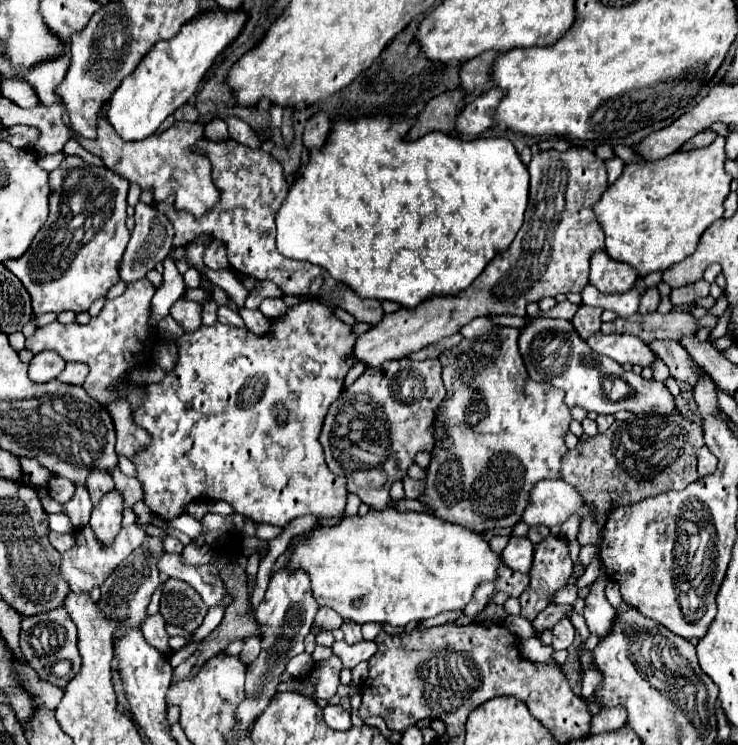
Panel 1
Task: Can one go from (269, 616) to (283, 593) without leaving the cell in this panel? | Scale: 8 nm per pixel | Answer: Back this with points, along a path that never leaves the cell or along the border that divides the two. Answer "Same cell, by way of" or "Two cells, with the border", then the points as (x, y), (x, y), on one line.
Same cell, by way of (273, 618)

